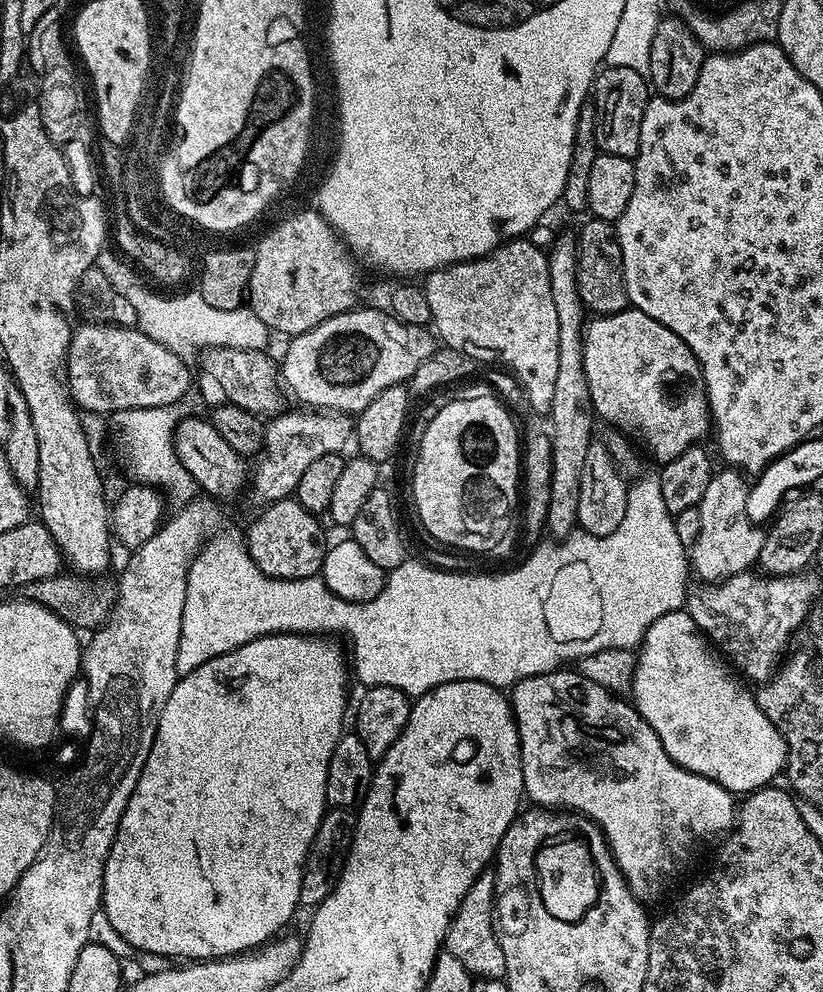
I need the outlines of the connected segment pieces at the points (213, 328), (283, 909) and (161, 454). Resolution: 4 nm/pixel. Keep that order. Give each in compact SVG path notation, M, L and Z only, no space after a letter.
M133 287L130 299L136 311L136 324L154 342L162 342L172 352L189 354L195 348L246 348L260 350L265 347L270 329L254 314L252 309L241 306L232 310L220 310L201 302L197 296L188 296L181 300L167 300L148 293L147 287Z
M290 632L279 633L275 639L263 636L246 646L238 646L238 650L230 650L218 658L202 662L202 666L193 672L183 673L177 679L170 698L166 698L166 706L162 706L152 749L126 802L118 834L110 846L104 867L102 916L108 919L109 926L130 947L140 952L153 952L156 956L181 956L184 962L239 956L259 949L277 934L283 933L287 929L284 927L288 919L295 914L296 908L301 907L300 887L304 863L328 804L326 770L330 754L334 754L334 746L338 746L345 731L344 707L348 704L349 669L328 668L328 644L324 640L327 639Z
M175 407L131 408L115 413L114 420L116 436L120 439L120 448L124 451L124 460L128 463L131 479L163 490L169 501L177 500L177 505L183 506L197 495L198 489L194 478L182 466L172 445L172 433L182 419L181 413L176 411Z

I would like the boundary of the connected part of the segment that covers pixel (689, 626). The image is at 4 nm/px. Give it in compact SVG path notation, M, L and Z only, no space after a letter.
M681 610L662 614L662 618L646 630L644 641L638 645L636 674L632 679L630 696L638 714L654 726L662 746L666 746L666 754L675 764L687 772L718 782L728 792L747 794L771 785L775 781L772 779L785 771L788 747L770 718L762 714L755 695L740 688L736 679L737 673L700 631L692 615L687 610Z

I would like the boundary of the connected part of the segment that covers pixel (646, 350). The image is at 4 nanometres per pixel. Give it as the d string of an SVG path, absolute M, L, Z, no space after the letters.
M629 306L609 316L589 319L584 330L584 369L595 415L608 424L617 424L621 433L637 436L659 462L678 458L682 450L703 441L700 439L707 432L709 435L708 395L698 358L674 330L654 322L650 314Z

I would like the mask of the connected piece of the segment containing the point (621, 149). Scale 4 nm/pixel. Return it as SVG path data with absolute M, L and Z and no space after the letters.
M626 66L601 67L592 82L590 103L596 108L596 146L600 152L632 160L642 142L642 114L650 99L650 84L638 70Z

